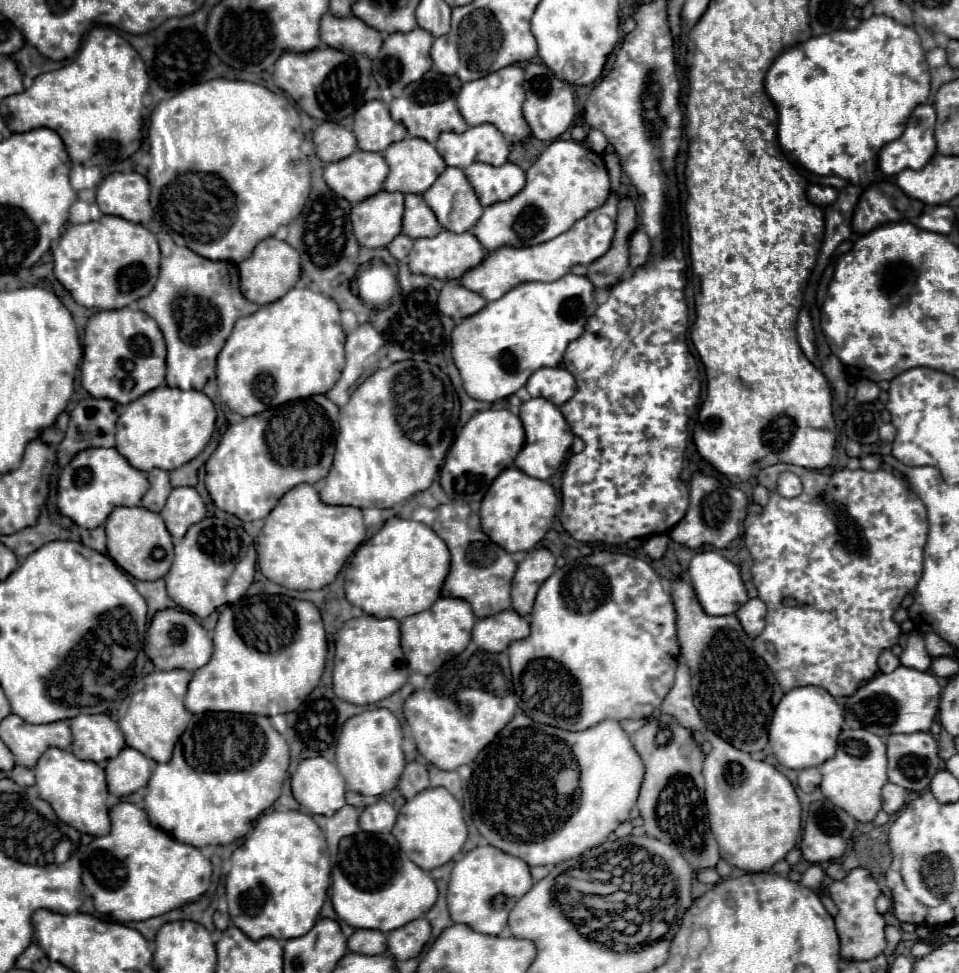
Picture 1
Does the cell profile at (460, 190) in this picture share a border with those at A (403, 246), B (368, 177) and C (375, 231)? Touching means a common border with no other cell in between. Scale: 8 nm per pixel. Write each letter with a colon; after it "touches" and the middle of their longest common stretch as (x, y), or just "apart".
A: apart
B: apart
C: apart

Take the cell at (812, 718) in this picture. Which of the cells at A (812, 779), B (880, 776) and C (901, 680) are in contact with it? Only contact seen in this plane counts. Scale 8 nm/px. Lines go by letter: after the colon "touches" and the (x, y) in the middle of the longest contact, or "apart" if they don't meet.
A: touches (807, 768)
B: touches (835, 750)
C: touches (843, 715)

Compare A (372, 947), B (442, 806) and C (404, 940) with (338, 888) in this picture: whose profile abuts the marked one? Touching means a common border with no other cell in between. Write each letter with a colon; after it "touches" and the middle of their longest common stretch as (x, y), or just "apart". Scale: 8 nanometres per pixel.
A: touches (373, 929)
B: touches (408, 856)
C: touches (404, 924)

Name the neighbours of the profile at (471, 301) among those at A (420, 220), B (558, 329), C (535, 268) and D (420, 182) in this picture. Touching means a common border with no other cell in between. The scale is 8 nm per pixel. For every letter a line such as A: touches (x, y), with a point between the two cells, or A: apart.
A: apart
B: touches (474, 313)
C: touches (472, 290)
D: apart

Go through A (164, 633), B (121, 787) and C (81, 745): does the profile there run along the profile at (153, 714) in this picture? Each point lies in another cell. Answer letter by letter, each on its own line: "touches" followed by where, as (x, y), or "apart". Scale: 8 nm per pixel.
A: touches (183, 669)
B: touches (141, 752)
C: touches (119, 727)

